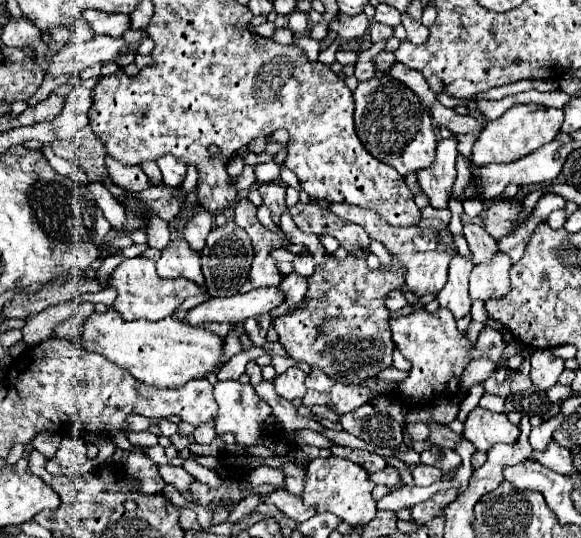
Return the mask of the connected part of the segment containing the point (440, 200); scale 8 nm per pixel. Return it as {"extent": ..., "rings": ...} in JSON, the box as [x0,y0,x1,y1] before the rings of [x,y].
{"extent":[417,136,457,210],"rings":[[[451,136],[439,142],[437,160],[429,168],[425,168],[425,172],[417,172],[419,186],[423,194],[427,194],[429,204],[435,210],[447,208],[451,186],[455,182],[455,158],[457,158],[457,138]]]}

